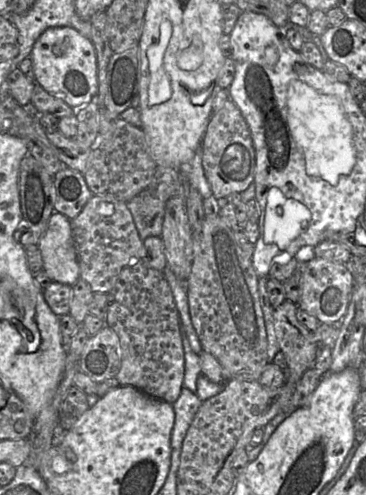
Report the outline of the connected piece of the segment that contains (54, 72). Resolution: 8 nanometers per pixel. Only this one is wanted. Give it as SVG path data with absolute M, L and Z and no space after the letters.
M50 27L34 43L30 55L34 82L77 110L95 101L98 92L97 61L91 40L71 27Z

